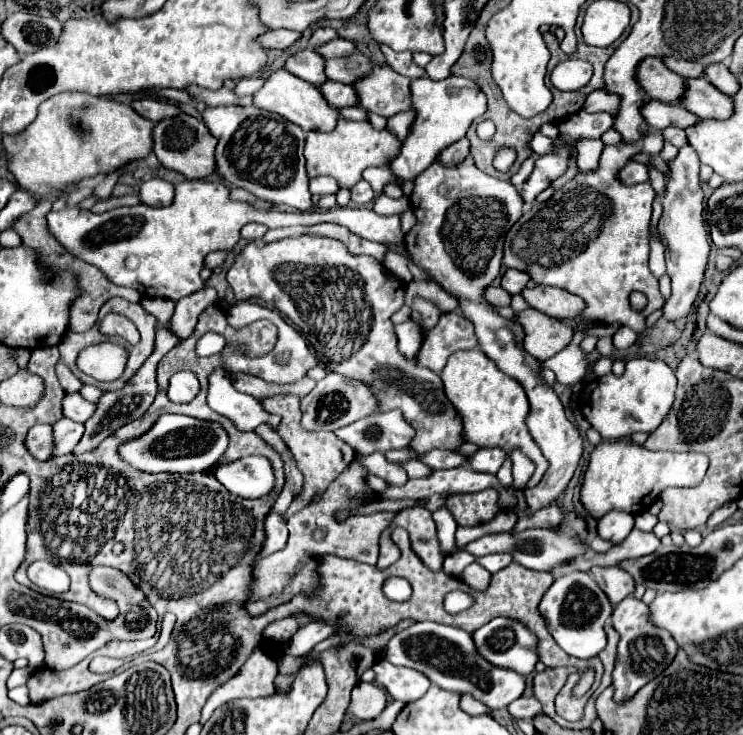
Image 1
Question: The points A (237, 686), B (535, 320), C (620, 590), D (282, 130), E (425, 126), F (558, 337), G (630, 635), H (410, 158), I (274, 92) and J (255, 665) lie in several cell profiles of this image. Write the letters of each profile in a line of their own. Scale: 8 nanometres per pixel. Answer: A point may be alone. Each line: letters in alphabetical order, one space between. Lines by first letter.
A J
B F
C
D
E H
G
I

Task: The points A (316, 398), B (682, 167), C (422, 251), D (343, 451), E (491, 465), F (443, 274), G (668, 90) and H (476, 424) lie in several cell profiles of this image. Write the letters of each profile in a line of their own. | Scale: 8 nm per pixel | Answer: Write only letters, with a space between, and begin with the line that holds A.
A
B
C F
D
E
G
H

